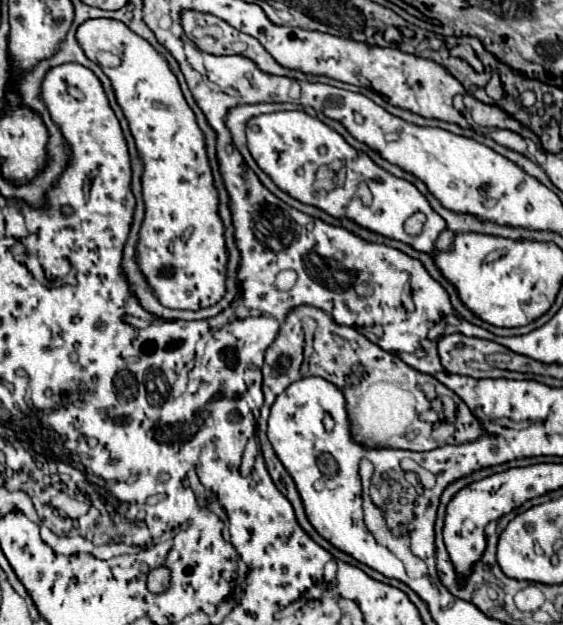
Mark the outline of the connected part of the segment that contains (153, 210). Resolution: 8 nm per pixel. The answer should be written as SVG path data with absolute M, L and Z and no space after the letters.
M107 18L87 20L77 28L77 40L87 58L97 62L111 78L117 104L129 122L145 166L141 178L145 220L137 244L137 264L141 272L145 274L159 302L167 308L201 310L213 306L227 292L227 246L223 242L223 220L219 218L219 194L205 150L205 134L197 126L195 114L185 102L175 74L167 66L167 60L147 40L131 32L123 22Z

